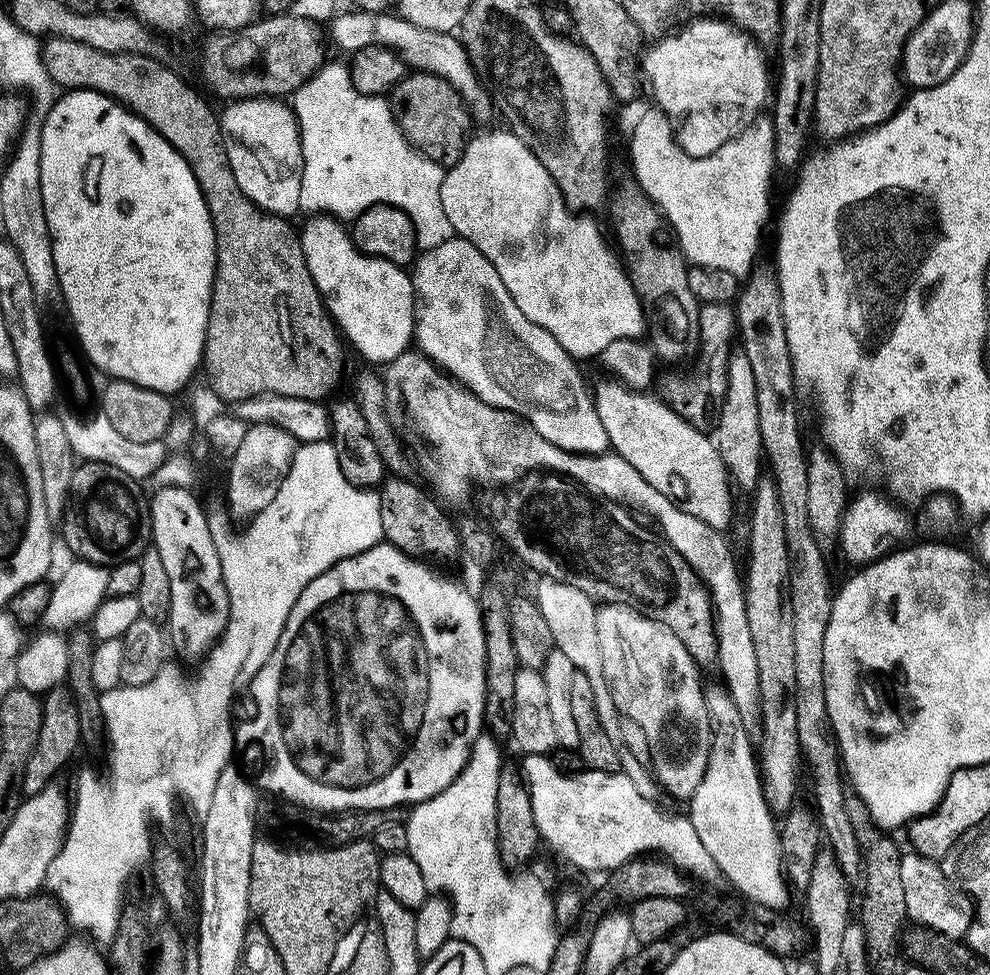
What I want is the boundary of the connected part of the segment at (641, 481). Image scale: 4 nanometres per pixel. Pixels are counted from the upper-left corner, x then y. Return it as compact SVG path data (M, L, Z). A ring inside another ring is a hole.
M409 350L398 354L398 358L388 361L382 372L384 382L384 395L387 403L400 411L401 420L399 427L410 439L416 443L416 456L420 459L420 472L425 476L427 487L445 505L464 504L472 496L472 487L476 483L485 484L488 488L500 488L511 486L529 474L559 474L569 481L575 482L581 488L592 493L597 498L615 500L629 509L641 508L648 516L653 516L660 523L658 532L668 545L682 558L686 558L689 566L695 570L696 575L708 589L708 595L712 597L714 619L716 622L716 664L724 675L722 684L727 689L730 698L738 708L739 717L748 733L756 734L760 731L760 687L758 686L758 658L754 658L754 642L750 638L750 622L746 622L746 602L744 601L744 584L742 572L736 569L736 560L724 541L725 533L719 528L706 526L702 518L694 518L694 514L686 514L684 508L679 508L674 501L666 498L630 462L626 462L621 456L615 454L597 454L586 456L582 452L562 450L562 446L554 446L554 442L546 442L538 430L528 423L522 416L515 412L508 412L505 408L495 408L482 398L475 396L470 389L458 383L453 376L449 376L443 368L440 368L419 350Z

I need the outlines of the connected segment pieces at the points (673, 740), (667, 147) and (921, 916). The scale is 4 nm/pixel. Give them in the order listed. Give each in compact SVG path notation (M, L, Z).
M605 604L597 607L598 646L602 653L602 674L606 674L608 689L617 713L621 717L638 722L646 734L650 746L650 766L656 782L682 802L692 797L707 770L710 741L705 689L696 677L698 665L682 642L666 626L641 612L635 612L627 604Z
M651 110L632 128L632 170L636 174L635 183L652 200L653 204L664 214L665 220L672 228L672 233L676 236L676 243L681 246L696 244L696 256L701 265L705 268L717 268L718 270L730 270L737 274L748 274L752 271L754 261L757 259L756 251L760 248L760 235L764 232L764 223L768 220L768 199L772 196L772 172L777 171L775 162L775 132L772 129L772 121L768 118L757 118L753 124L746 126L742 134L738 134L730 142L726 142L714 154L694 158L688 156L670 135L670 121L663 112Z
M915 850L905 851L901 855L900 865L902 866L902 890L906 893L908 920L913 925L923 926L940 935L946 935L952 940L967 937L974 905L971 899L963 891L957 890L953 881L945 876L943 867L933 857L922 856Z

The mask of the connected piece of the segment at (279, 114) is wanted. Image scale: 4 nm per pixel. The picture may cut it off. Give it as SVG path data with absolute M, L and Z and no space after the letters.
M254 96L251 98L236 98L231 101L232 104L223 113L219 113L218 119L220 121L220 130L224 133L226 143L226 154L230 158L230 170L234 170L234 178L238 178L238 186L242 190L242 194L246 194L246 198L250 198L250 202L254 202L256 207L263 212L270 212L273 216L282 216L285 218L292 218L295 212L301 211L300 195L302 194L302 166L304 159L302 158L302 146L300 145L300 125L296 122L296 113L291 107L288 108L283 99L269 98L266 96Z

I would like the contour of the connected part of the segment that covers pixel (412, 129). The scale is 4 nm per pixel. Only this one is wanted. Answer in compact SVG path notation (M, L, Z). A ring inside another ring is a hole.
M425 70L405 74L392 88L390 107L397 126L416 151L445 170L460 161L473 135L474 121L458 90L450 82Z

